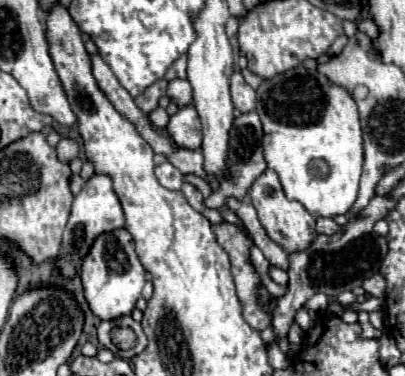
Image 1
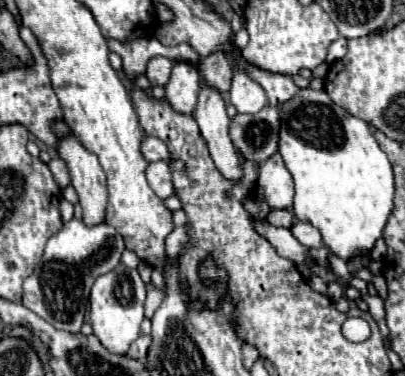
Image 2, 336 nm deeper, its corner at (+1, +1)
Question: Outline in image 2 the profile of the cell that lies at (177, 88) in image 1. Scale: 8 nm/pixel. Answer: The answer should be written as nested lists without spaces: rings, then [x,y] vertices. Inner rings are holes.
[[[151,57],[151,61],[147,63],[147,79],[151,81],[151,85],[165,85],[169,81],[169,73],[173,69],[173,61],[167,57]]]

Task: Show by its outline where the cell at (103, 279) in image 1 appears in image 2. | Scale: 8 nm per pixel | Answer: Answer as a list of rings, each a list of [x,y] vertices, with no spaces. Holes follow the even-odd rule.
[[[119,265],[115,271],[101,275],[89,299],[89,321],[93,325],[93,335],[103,343],[103,347],[111,353],[125,355],[127,347],[141,335],[141,321],[143,321],[143,303],[145,303],[145,283],[139,277],[137,269],[129,269]]]

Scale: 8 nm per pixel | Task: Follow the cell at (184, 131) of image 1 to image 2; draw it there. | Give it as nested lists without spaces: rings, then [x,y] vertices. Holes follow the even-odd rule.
[[[183,59],[175,61],[171,79],[165,85],[165,99],[171,103],[175,111],[191,115],[197,105],[197,93],[199,93],[197,65]]]

